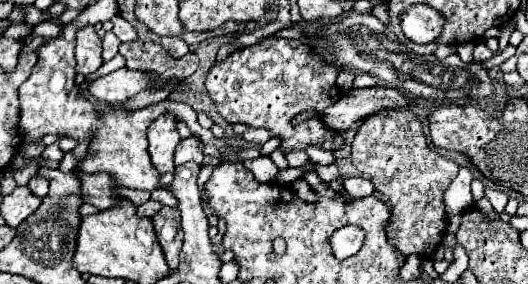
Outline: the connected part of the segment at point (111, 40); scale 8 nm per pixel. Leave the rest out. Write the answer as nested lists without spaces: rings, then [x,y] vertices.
[[[108,31],[102,39],[102,57],[104,61],[106,62],[112,59],[119,52],[119,47],[120,39],[112,31]]]

